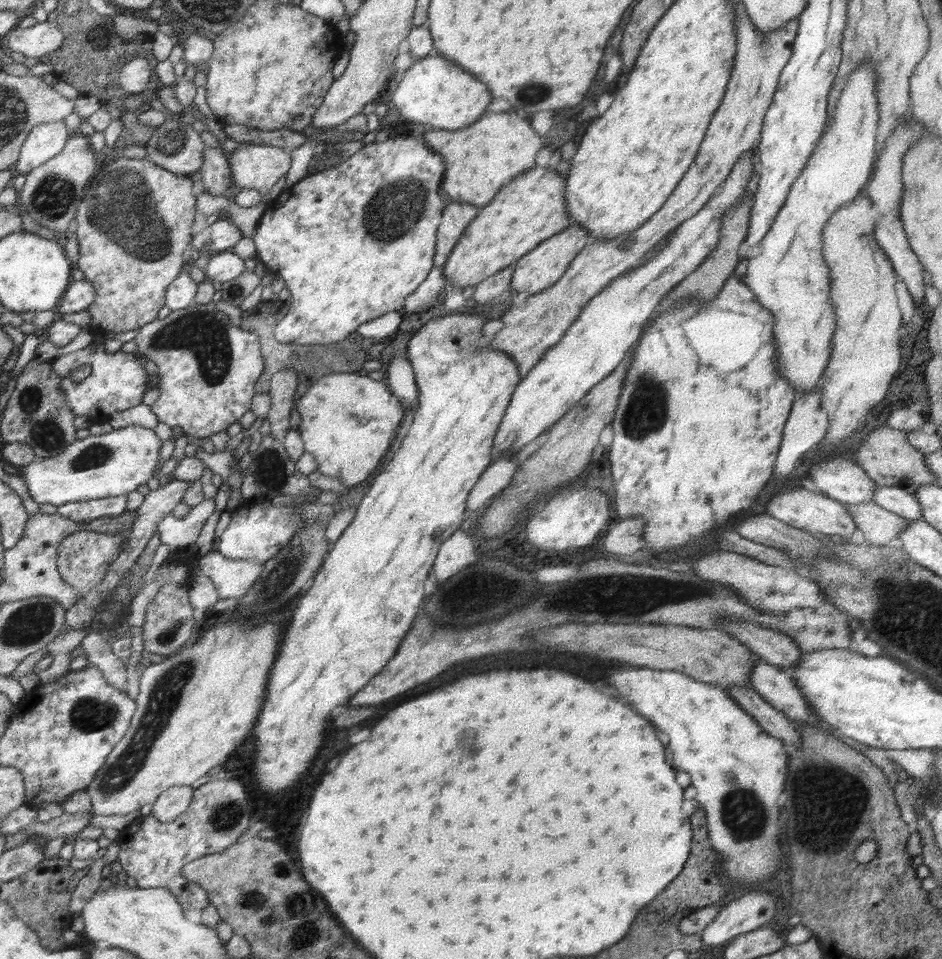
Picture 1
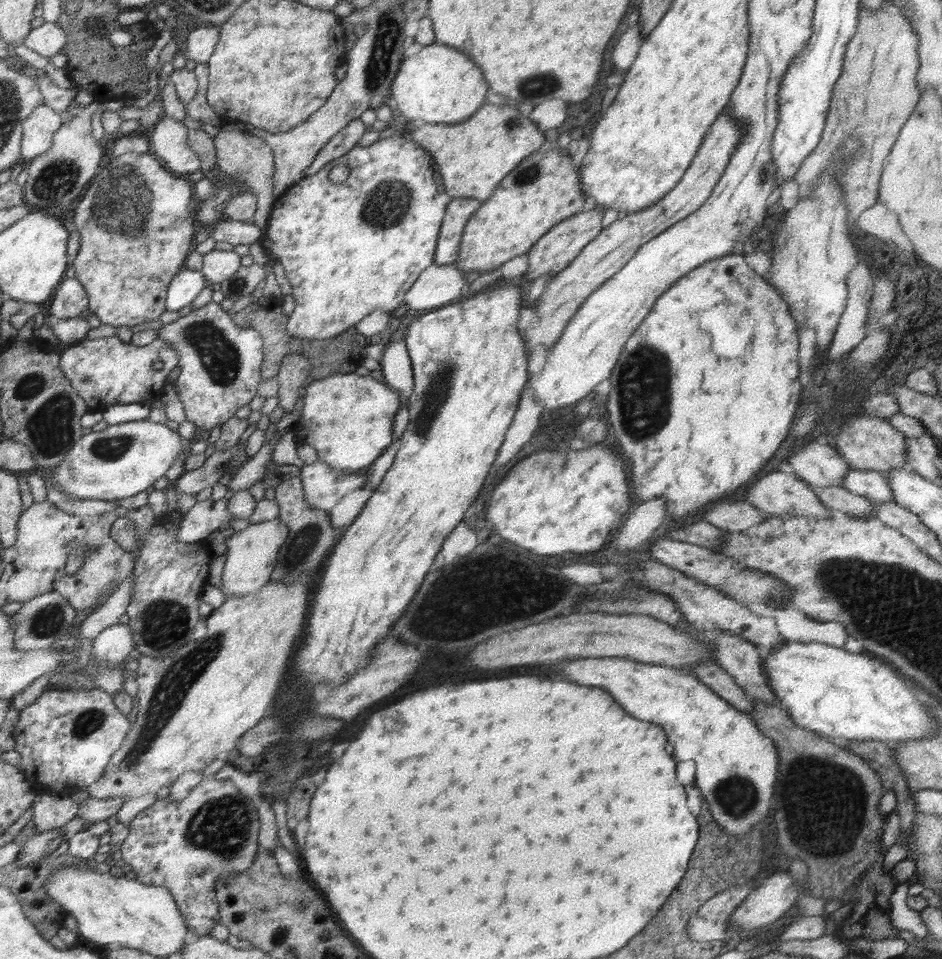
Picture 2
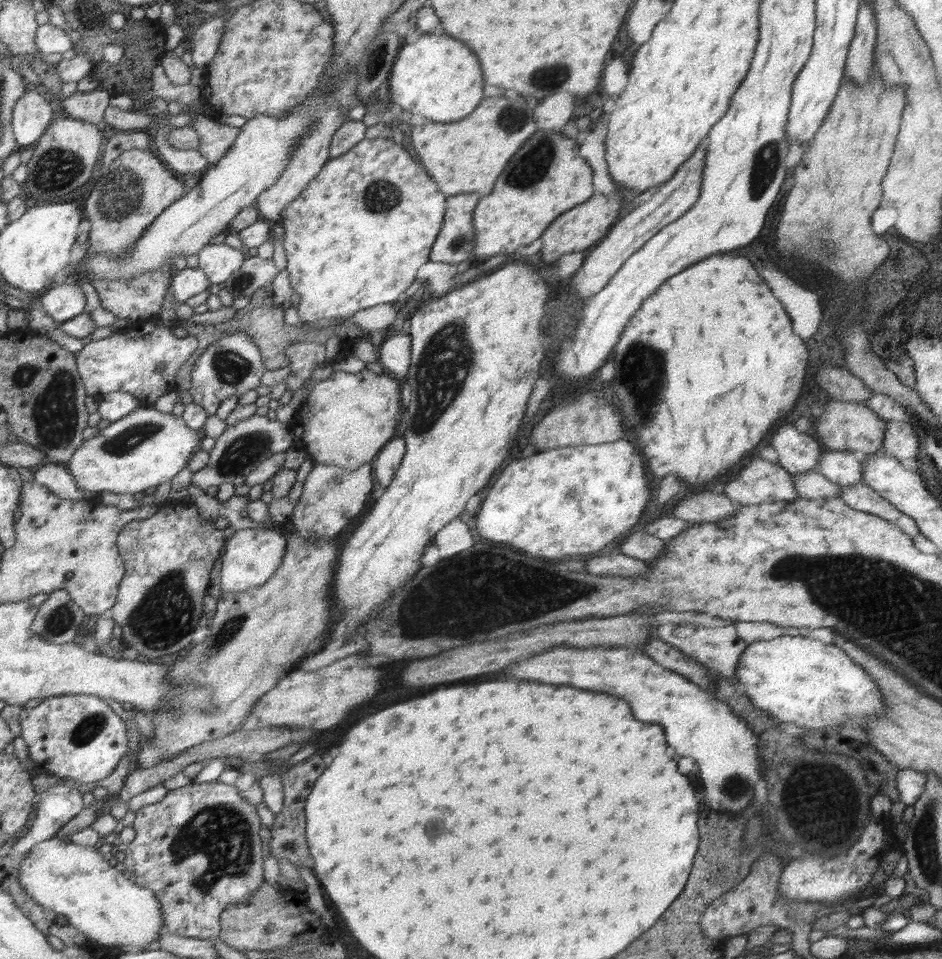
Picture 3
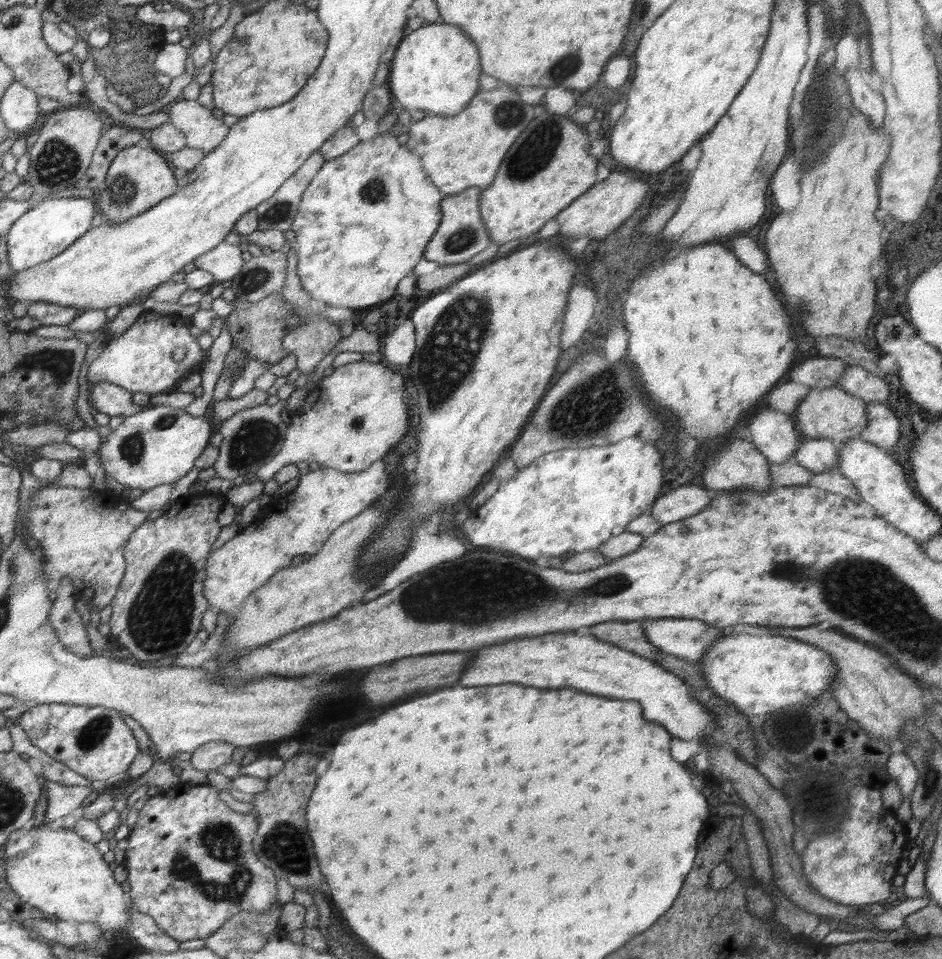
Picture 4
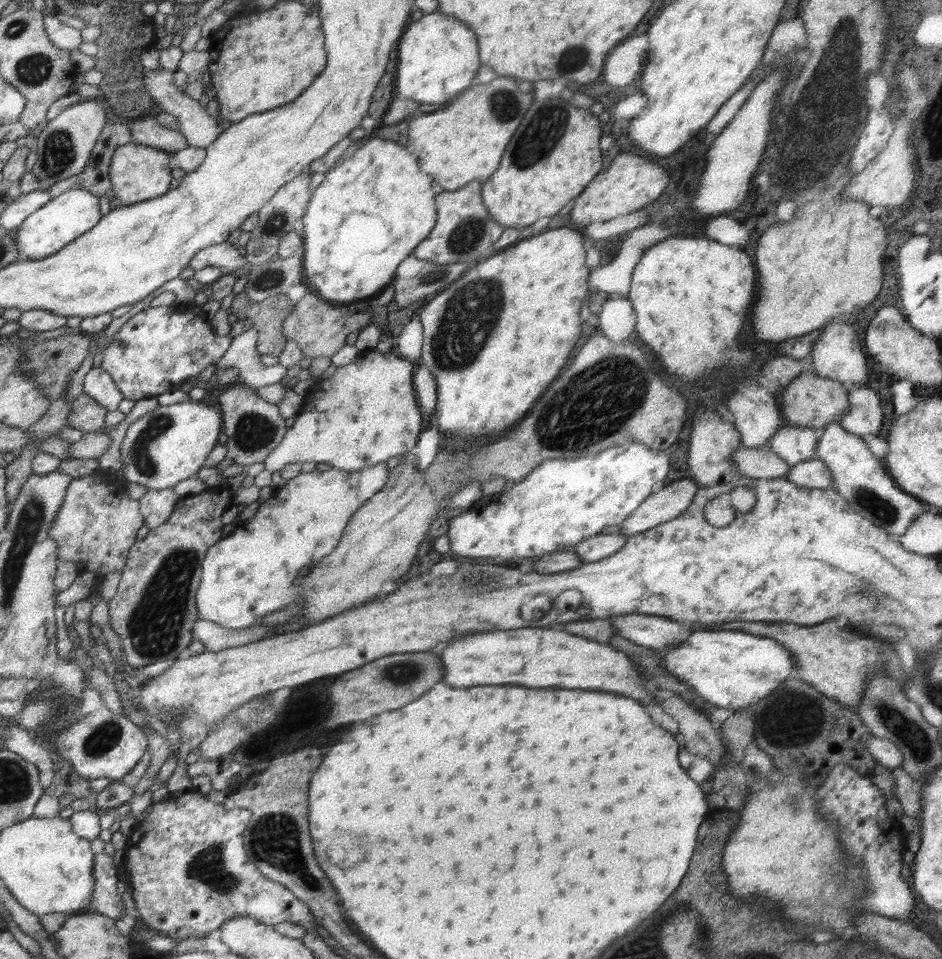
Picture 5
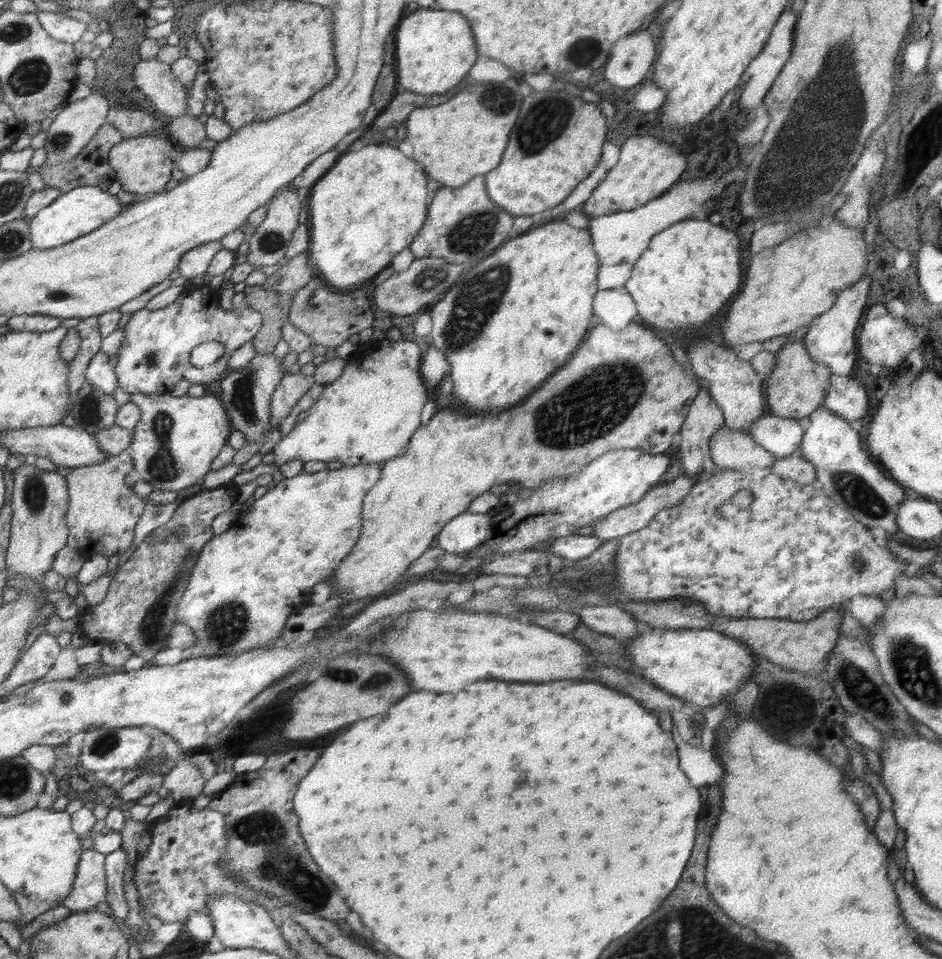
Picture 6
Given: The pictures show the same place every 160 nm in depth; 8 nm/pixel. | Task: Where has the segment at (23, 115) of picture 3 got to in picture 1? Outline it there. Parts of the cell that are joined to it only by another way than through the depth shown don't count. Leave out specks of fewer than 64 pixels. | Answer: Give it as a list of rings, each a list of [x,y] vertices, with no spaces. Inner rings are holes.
[[[46,122],[40,125],[26,138],[19,160],[12,166],[13,172],[23,175],[30,173],[43,162],[60,154],[68,140],[68,128],[64,126],[64,122]]]

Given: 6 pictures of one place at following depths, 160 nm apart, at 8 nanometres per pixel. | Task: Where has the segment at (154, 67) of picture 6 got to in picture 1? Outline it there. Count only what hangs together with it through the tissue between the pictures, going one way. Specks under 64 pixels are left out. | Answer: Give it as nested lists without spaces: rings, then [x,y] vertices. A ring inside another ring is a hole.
[[[239,143],[237,148],[227,155],[235,185],[240,186],[242,189],[256,188],[256,190],[260,191],[263,202],[266,196],[270,194],[272,186],[280,180],[280,177],[286,176],[288,170],[290,170],[290,162],[292,162],[292,156],[289,150],[270,145]]]

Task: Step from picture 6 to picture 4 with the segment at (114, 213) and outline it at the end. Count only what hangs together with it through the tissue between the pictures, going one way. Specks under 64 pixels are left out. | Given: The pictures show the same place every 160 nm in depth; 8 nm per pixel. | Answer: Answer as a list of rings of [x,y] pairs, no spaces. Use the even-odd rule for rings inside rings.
[[[62,197],[38,201],[37,205],[20,216],[7,232],[10,268],[18,273],[52,261],[88,232],[92,218],[94,204],[89,198]]]

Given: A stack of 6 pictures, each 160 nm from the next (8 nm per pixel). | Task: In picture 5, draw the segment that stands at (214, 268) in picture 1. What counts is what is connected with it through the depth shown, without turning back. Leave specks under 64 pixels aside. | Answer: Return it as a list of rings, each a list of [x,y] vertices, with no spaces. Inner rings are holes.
[[[228,241],[221,242],[219,245],[209,246],[207,249],[200,249],[192,257],[188,267],[193,271],[200,271],[204,268],[218,268],[224,275],[230,273],[242,273],[248,269],[248,261],[240,255],[237,246],[232,246]]]

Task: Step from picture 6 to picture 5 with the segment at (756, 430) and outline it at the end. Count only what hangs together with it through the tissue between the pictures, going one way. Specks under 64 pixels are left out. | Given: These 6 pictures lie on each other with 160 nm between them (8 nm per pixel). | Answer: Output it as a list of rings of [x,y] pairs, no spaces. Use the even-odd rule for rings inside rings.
[[[786,423],[777,428],[767,446],[772,453],[792,466],[815,458],[820,435],[821,430]]]

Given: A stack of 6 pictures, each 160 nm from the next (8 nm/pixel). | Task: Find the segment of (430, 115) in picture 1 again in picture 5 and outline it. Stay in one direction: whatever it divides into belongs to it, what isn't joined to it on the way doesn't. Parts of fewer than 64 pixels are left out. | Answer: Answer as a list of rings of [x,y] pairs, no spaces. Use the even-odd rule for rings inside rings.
[[[426,14],[408,26],[400,38],[398,65],[394,71],[394,98],[410,99],[420,104],[448,105],[450,98],[473,86],[480,68],[476,34],[460,20],[438,14]]]

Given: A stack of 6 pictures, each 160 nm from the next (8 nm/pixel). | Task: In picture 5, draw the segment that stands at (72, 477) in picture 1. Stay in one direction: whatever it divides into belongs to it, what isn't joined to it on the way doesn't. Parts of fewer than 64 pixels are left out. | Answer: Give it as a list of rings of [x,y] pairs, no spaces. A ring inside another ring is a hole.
[[[198,401],[158,405],[131,423],[126,431],[120,449],[125,483],[134,482],[151,490],[173,489],[202,468],[218,442],[220,424],[220,412]]]

